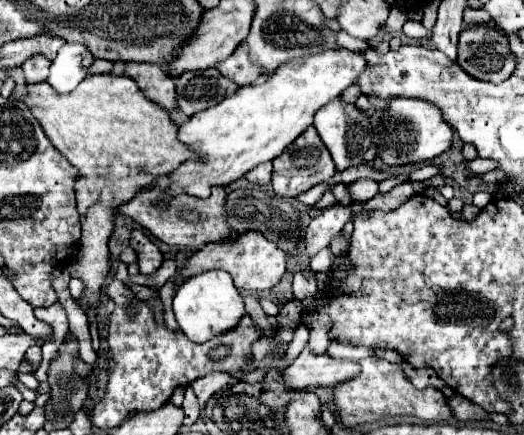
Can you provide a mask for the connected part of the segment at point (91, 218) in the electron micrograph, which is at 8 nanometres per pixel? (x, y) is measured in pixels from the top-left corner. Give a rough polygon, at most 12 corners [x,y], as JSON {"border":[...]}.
{"border":[[122,75],[22,99],[78,169],[80,305],[100,301],[116,207],[196,153]]}

